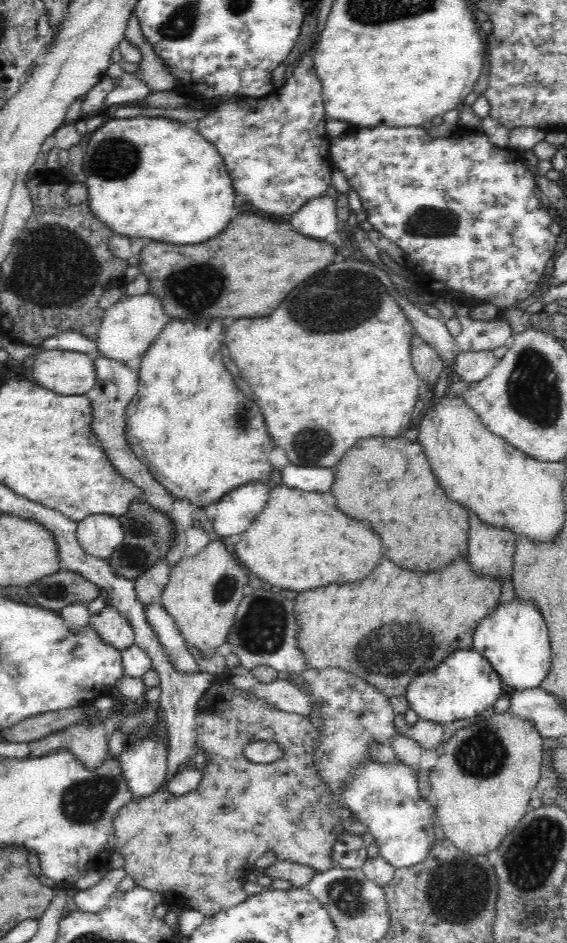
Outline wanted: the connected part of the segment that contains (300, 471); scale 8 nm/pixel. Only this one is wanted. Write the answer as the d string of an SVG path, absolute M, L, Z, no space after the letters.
M288 464L282 472L282 485L303 491L318 490L322 494L330 492L330 482L335 476L330 468L316 468L316 466L296 466Z

